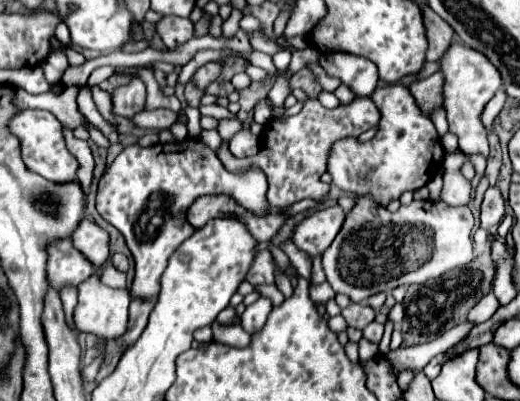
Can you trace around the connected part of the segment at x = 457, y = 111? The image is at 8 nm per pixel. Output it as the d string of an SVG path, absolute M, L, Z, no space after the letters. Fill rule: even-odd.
M450 43L450 47L440 57L440 73L444 75L442 105L446 109L450 133L454 133L458 137L462 151L482 153L488 157L488 131L482 125L480 115L482 115L486 103L494 97L494 93L502 85L502 77L498 75L498 69L480 51L464 47L460 43Z

